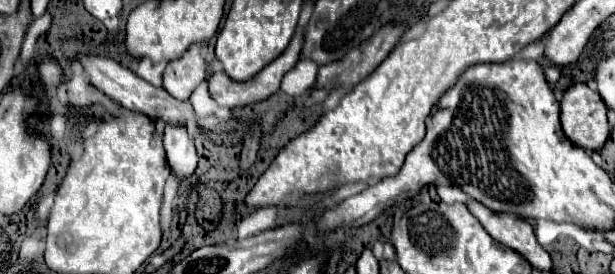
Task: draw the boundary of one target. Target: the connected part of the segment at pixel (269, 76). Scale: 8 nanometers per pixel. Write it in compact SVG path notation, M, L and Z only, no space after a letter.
M297 29L295 37L291 39L285 53L281 53L281 57L277 57L273 63L269 63L269 67L265 67L261 73L257 73L257 77L253 77L245 83L231 81L223 71L213 73L209 77L209 95L213 97L213 101L217 105L227 107L227 109L253 105L253 103L259 103L259 101L271 97L279 89L283 75L289 69L293 69L293 65L299 61L301 41L303 41L303 29Z

